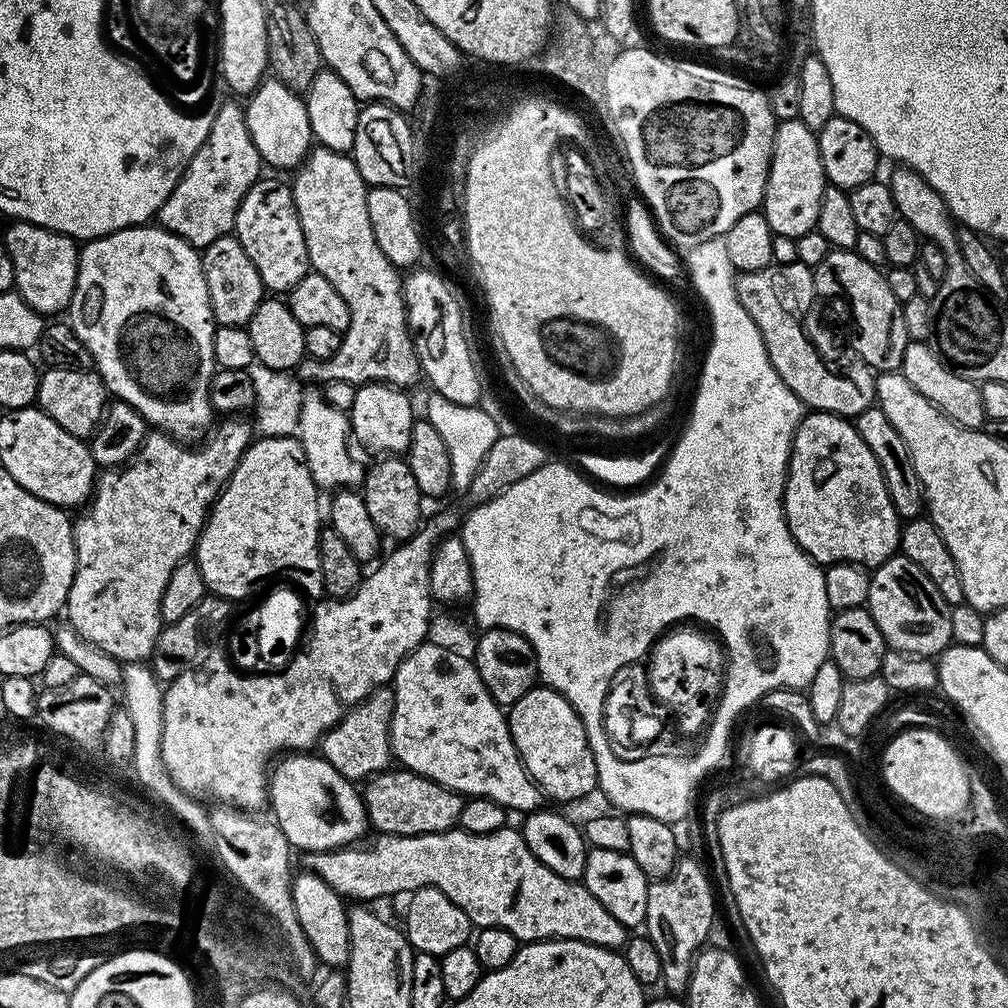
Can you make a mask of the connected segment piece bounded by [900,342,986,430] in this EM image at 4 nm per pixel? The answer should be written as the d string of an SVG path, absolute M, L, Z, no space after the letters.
M910 342L906 346L906 354L902 358L900 367L906 382L910 382L910 386L914 390L918 390L918 394L922 394L922 398L929 400L948 420L953 420L955 424L963 428L983 429L986 417L982 406L980 384L960 375L955 368L945 363L931 347L928 349L924 344L927 343Z

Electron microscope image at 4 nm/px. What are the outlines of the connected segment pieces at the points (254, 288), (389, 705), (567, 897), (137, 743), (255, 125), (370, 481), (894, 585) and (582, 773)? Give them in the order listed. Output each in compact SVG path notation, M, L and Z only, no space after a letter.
M229 234L210 242L210 246L203 249L202 259L206 274L206 290L210 290L210 306L212 316L217 325L242 328L248 325L254 310L266 299L266 289L260 271L250 262L250 254L242 250L235 235Z
M385 686L361 700L345 712L344 717L335 724L320 740L318 745L326 762L353 782L364 782L379 772L389 771L393 763L392 755L392 715L394 714L395 691Z
M512 826L502 827L494 834L470 834L469 832L453 830L451 832L435 832L434 834L418 834L417 836L385 836L380 834L375 838L377 840L373 848L349 846L347 848L333 848L330 852L303 853L303 867L307 871L314 873L318 878L322 878L326 882L326 886L330 886L330 890L334 890L348 902L372 902L368 900L380 900L383 896L394 895L395 892L411 894L420 888L437 888L438 890L442 890L442 894L446 894L446 898L450 898L450 902L454 902L454 906L466 910L466 918L470 918L470 922L477 929L501 928L502 930L510 930L510 934L514 934L517 941L520 942L554 940L559 938L561 940L581 940L582 942L590 942L594 946L620 950L623 949L626 941L629 939L629 929L620 924L618 918L614 918L614 914L610 914L610 910L606 910L606 906L602 906L602 902L598 902L598 898L594 898L594 894L590 894L590 890L584 888L583 883L562 878L558 874L554 874L554 870L542 866L542 862L538 862L538 858L534 858L534 854L530 854L530 846L526 846L523 835L517 829L515 832Z
M128 662L122 668L122 689L124 688L123 711L134 727L134 758L132 771L137 780L154 794L180 820L192 834L198 847L211 851L215 847L213 827L207 807L195 797L188 796L173 782L161 758L162 710L164 709L164 688L158 683L151 667L144 662Z
M268 78L247 97L247 100L248 104L246 103L244 108L246 126L250 130L250 138L261 161L272 168L299 168L314 147L305 97L289 90L282 81Z
M388 454L377 460L380 460L377 464L369 463L364 473L362 495L366 502L366 511L374 526L378 526L381 537L388 539L389 536L392 542L406 542L420 529L425 515L426 498L418 490L414 470L410 470L407 459Z
M902 554L891 556L872 572L866 607L889 649L936 658L952 644L951 607L938 594L938 586L926 578L922 566Z
M534 686L507 709L508 729L532 781L552 800L580 800L597 791L596 763L586 730L570 702L553 688Z

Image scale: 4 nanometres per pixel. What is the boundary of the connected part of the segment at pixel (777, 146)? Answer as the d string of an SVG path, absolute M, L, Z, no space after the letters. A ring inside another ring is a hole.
M799 118L781 119L776 125L776 137L772 140L772 164L768 167L768 185L762 205L773 234L795 238L816 231L818 206L822 204L825 187L826 177L817 133Z

